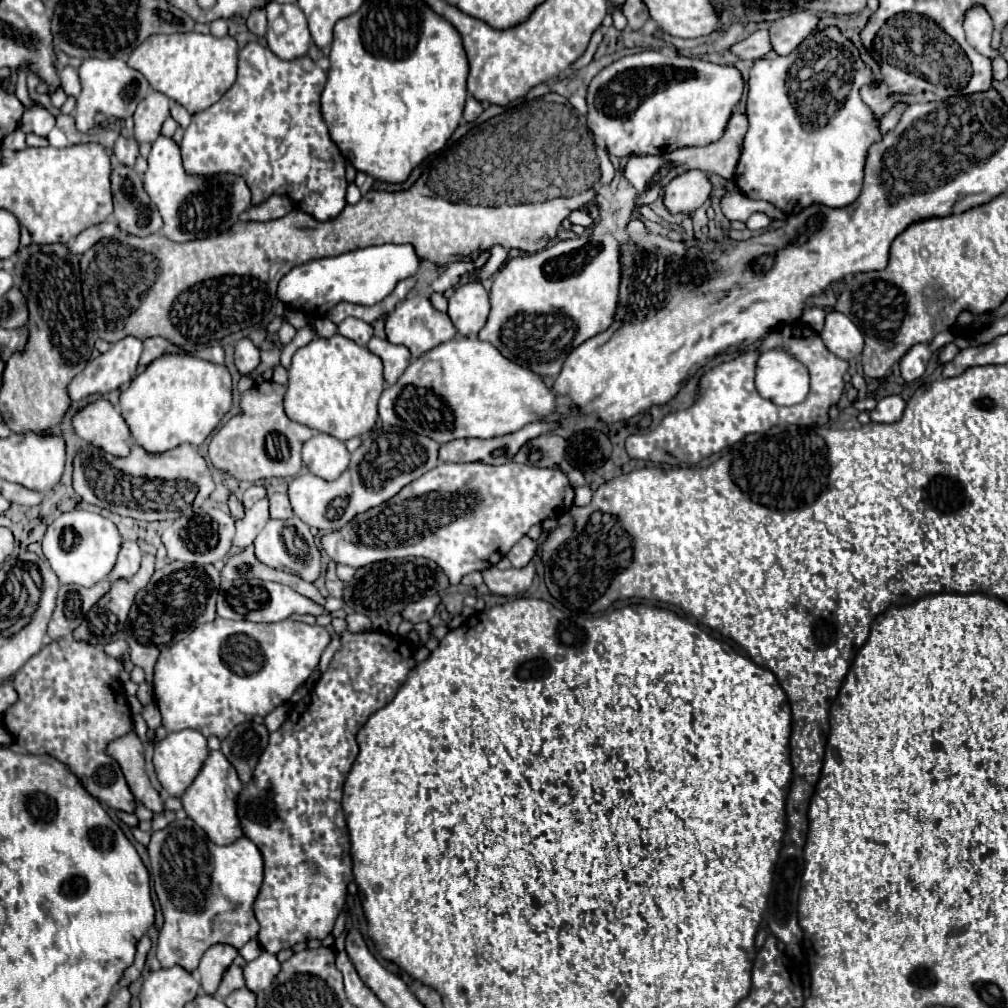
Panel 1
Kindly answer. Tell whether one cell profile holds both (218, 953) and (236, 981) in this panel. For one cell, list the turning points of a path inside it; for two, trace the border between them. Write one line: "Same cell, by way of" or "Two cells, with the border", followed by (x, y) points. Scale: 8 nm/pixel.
Two cells, with the border (215, 995), (225, 970), (233, 963)

